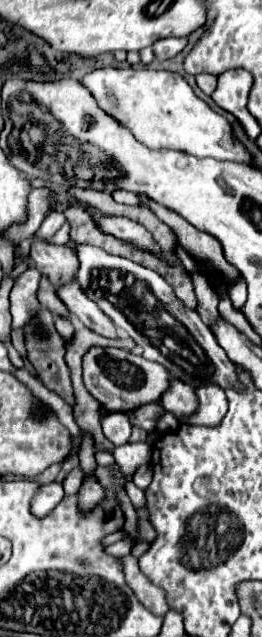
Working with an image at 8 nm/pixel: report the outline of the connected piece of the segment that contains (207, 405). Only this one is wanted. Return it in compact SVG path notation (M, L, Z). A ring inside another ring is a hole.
M207 384L195 388L199 400L197 410L191 416L183 416L179 422L189 426L219 426L227 414L227 398L217 384Z

